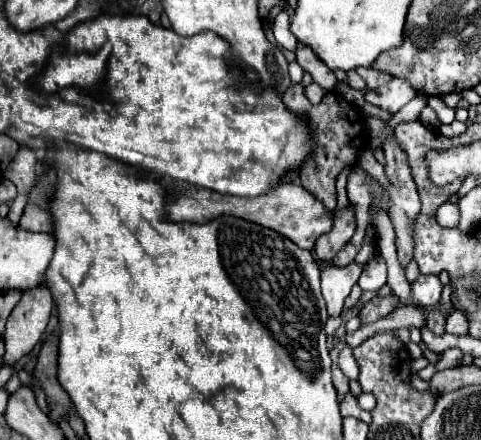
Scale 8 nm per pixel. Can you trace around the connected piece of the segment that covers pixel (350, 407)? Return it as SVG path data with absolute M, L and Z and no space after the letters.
M350 393L344 397L344 401L340 403L340 413L342 413L342 417L356 417L356 419L360 419L360 421L364 421L364 423L370 423L370 413L368 411L364 411L364 409L360 409L358 407L358 401L356 401L356 397L352 397Z

